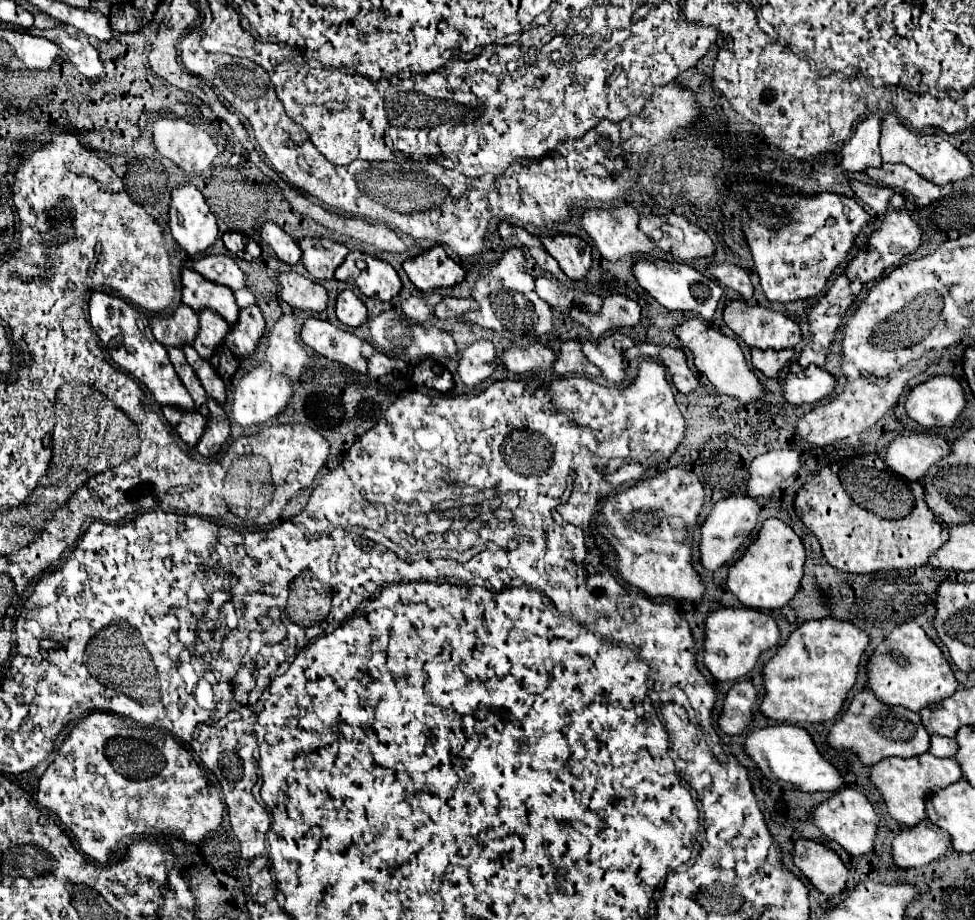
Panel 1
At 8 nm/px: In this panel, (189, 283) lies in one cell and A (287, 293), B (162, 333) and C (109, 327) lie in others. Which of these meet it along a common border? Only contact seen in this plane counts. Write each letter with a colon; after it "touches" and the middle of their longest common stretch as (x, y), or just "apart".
A: apart
B: touches (189, 306)
C: apart

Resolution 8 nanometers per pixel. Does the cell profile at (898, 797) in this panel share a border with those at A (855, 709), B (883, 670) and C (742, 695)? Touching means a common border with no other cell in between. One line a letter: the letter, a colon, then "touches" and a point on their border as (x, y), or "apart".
A: touches (898, 757)
B: apart
C: apart

